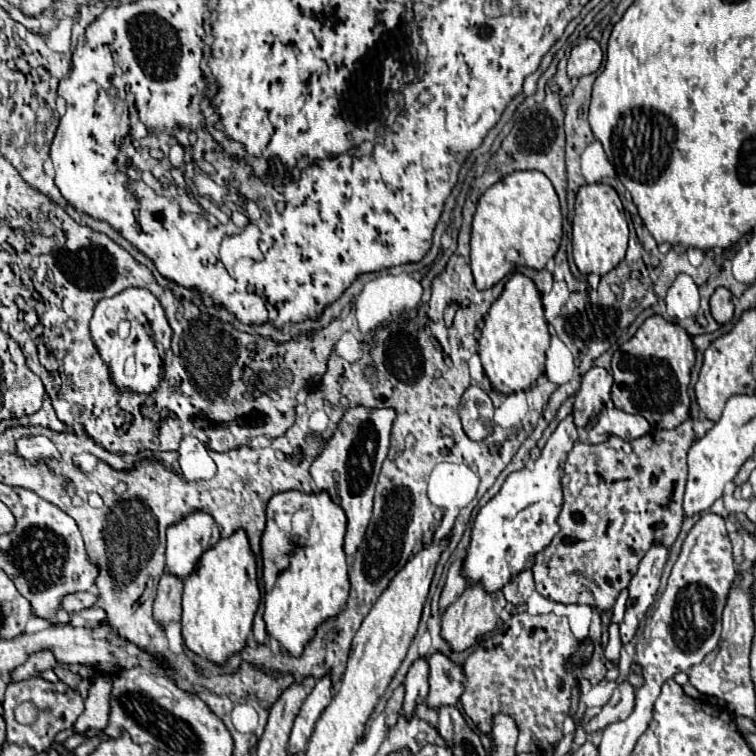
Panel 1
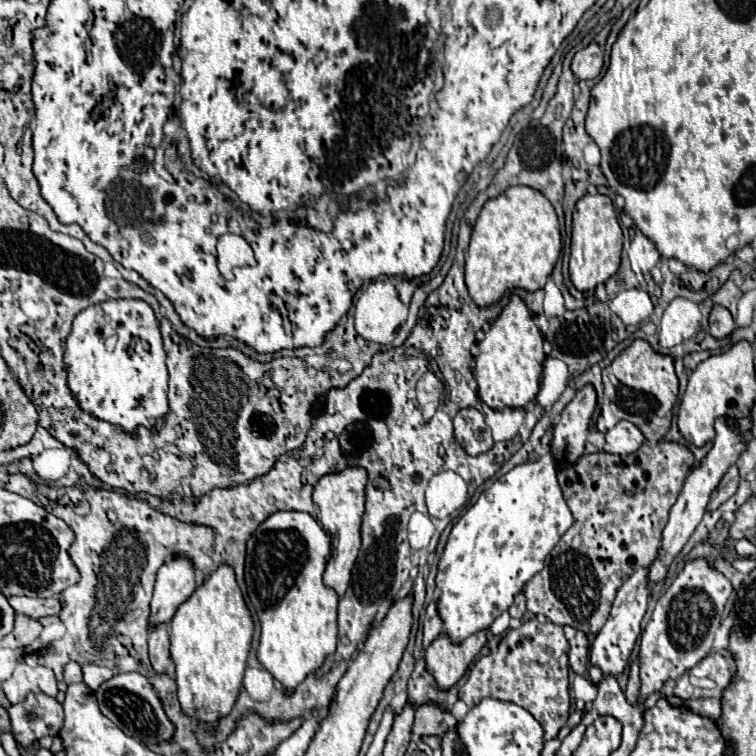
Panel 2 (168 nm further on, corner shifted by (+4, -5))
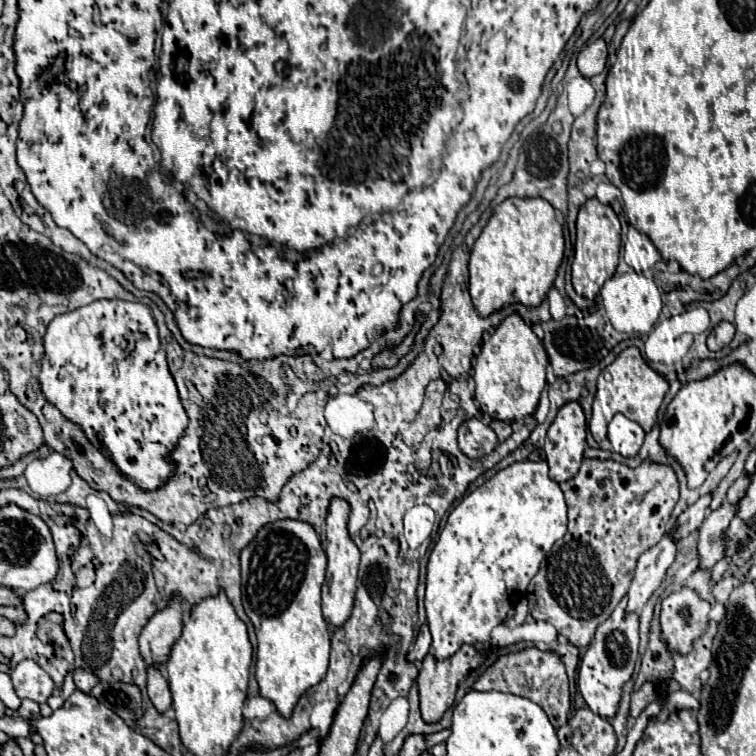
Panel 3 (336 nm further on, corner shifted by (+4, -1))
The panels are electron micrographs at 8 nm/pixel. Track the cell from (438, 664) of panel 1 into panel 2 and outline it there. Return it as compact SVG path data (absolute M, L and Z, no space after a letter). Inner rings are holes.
M428 701L428 703L424 703L416 709L416 719L414 719L414 725L412 725L412 733L416 737L424 737L424 735L442 737L444 731L450 731L452 727L456 727L454 715L446 707L442 707L440 703Z

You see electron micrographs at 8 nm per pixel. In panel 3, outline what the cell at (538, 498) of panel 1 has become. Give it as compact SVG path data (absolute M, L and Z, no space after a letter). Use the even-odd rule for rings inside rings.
M546 461L514 463L466 495L448 515L448 521L428 559L424 607L432 633L432 657L442 661L454 655L462 645L488 641L492 629L500 625L508 611L526 595L526 587L538 573L542 559L564 533L566 503L560 485L548 477Z

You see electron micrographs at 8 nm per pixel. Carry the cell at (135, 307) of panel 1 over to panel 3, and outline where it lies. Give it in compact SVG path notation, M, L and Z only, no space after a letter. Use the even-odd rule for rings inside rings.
M102 299L54 317L44 335L44 355L36 377L46 401L68 421L76 423L88 441L106 451L122 477L144 491L158 491L170 481L176 471L170 453L176 449L188 427L188 415L180 403L174 377L168 371L166 353L158 339L158 327L144 303Z

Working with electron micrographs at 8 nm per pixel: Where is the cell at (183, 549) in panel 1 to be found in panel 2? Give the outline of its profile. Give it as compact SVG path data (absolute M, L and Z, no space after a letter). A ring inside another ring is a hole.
M174 555L172 561L166 561L156 575L156 587L152 597L150 625L160 621L170 621L176 613L176 607L192 595L196 589L194 563L188 555Z

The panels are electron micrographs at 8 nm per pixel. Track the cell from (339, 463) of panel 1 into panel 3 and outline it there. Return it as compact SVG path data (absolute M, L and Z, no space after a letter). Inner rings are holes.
M332 499L332 503L330 503L330 513L328 513L328 519L326 519L328 571L326 571L326 581L324 581L324 587L322 587L322 615L324 615L324 619L326 619L326 623L328 623L330 627L342 627L342 625L346 623L346 619L348 619L350 613L352 613L354 595L356 595L360 551L358 551L358 547L352 543L352 539L348 539L348 529L346 529L348 511L350 511L348 503L344 503L342 499Z

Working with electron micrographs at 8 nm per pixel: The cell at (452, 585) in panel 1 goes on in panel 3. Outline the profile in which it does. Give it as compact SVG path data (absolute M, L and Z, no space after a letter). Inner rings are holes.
M422 625L418 635L416 635L416 639L414 639L414 645L410 647L410 651L406 655L406 661L412 661L412 663L422 661L430 651L430 643L432 643L432 637L428 635L428 627Z

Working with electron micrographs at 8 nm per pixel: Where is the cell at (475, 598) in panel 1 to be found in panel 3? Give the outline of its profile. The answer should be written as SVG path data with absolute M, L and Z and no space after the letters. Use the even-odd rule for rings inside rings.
M472 645L460 647L460 651L456 651L452 657L440 661L440 663L436 663L436 659L432 659L432 655L426 655L426 659L422 661L418 681L416 681L418 691L420 691L420 713L426 723L438 723L442 719L442 715L452 707L456 689L458 689L460 681L470 673L474 657L476 657L476 649Z

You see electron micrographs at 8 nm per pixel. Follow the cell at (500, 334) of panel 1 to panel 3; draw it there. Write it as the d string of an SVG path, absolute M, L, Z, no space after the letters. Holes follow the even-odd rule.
M516 313L506 317L476 357L474 399L480 411L488 413L492 419L508 423L522 421L526 415L532 415L546 387L546 367L548 355L532 327L528 327Z

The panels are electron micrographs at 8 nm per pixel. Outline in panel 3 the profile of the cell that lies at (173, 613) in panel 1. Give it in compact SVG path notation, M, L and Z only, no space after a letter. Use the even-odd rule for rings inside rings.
M148 667L148 697L158 713L168 713L172 705L172 695L168 691L168 681L160 669Z

